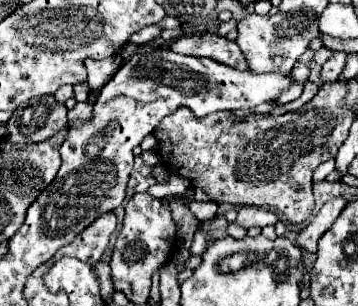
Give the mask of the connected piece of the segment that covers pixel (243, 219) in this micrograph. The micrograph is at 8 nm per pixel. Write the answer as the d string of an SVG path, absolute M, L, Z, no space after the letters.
M240 207L238 217L236 217L236 223L244 229L266 227L266 225L274 225L276 221L278 221L276 213L262 209L262 207Z

